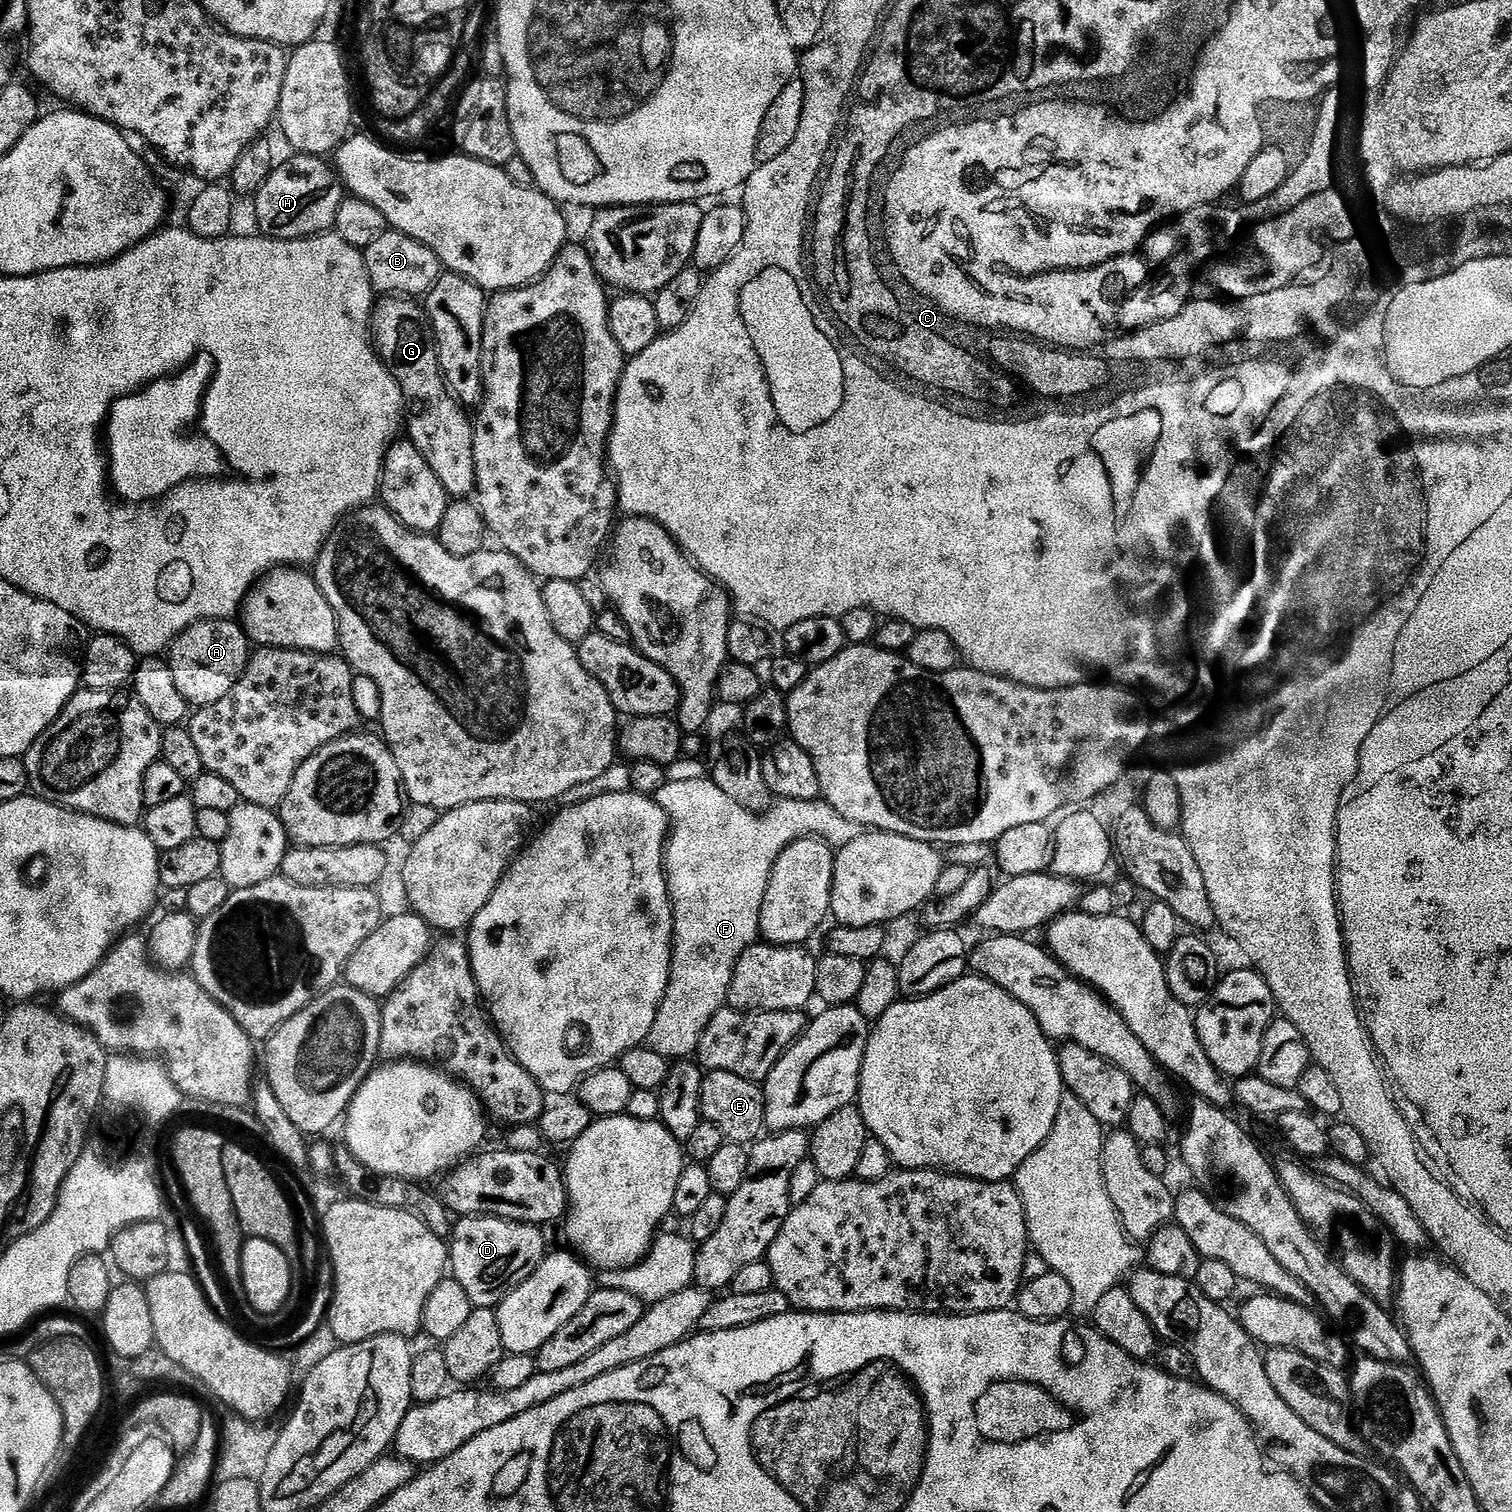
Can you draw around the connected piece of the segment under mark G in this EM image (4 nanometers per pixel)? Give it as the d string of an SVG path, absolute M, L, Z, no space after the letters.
M384 296L375 301L372 310L371 334L374 347L380 354L380 359L394 374L398 386L402 390L406 401L406 436L418 446L422 458L430 462L430 470L438 474L438 482L447 490L449 497L468 498L476 490L476 467L474 466L474 424L466 413L460 412L461 405L456 396L449 391L448 383L444 379L444 372L440 368L439 350L437 348L436 332L432 327L429 314L420 308L415 299L406 296Z

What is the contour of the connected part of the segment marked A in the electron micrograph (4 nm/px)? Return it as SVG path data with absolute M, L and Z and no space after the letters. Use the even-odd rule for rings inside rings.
M235 619L231 620L200 620L172 643L170 663L174 682L178 682L178 690L182 698L192 706L203 706L218 702L218 698L226 698L230 690L240 681L240 676L246 670L250 659L250 641L243 627Z

